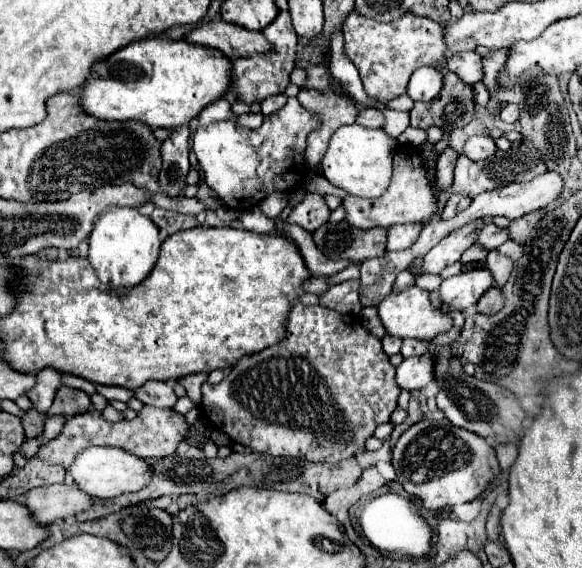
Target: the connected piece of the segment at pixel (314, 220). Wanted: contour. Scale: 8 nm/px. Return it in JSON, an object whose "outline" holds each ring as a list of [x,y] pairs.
{"outline":[[[307,193],[305,199],[291,209],[287,221],[313,233],[323,223],[327,223],[327,219],[329,219],[329,207],[327,207],[325,199],[317,193]]]}

